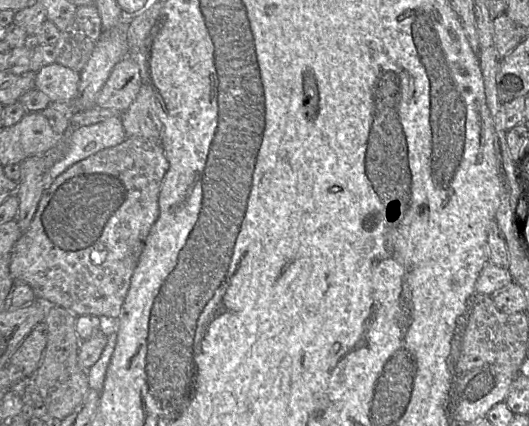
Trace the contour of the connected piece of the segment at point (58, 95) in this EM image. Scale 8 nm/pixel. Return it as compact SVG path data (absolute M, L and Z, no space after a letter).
M57 63L45 66L35 73L35 88L44 93L52 103L73 102L79 94L79 81L80 73Z

